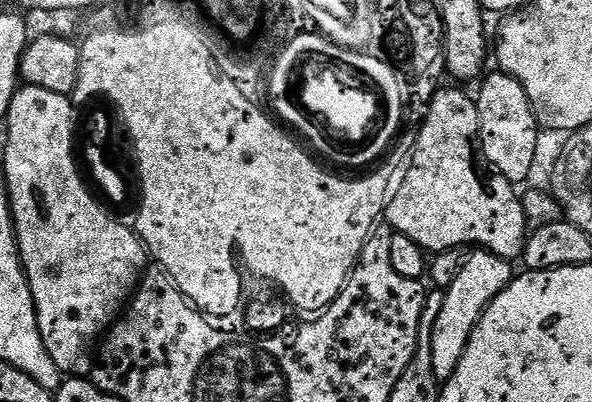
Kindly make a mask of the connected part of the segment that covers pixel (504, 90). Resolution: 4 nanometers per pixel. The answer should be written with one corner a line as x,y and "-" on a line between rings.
489,73
479,83
480,94
475,95
480,125
480,152
483,161
495,173
501,174
510,183
521,184
531,176
536,166
536,149
540,146
542,130
522,84
518,84
518,80
509,74
495,73

